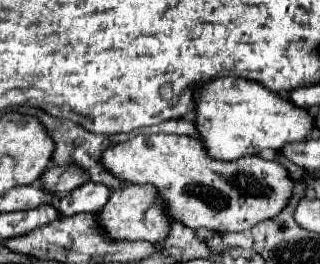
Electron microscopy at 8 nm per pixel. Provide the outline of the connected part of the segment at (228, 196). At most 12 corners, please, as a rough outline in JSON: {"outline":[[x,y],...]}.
{"outline":[[137,135],[107,171],[151,183],[191,229],[247,231],[295,181],[279,161],[215,161],[187,135]]}

